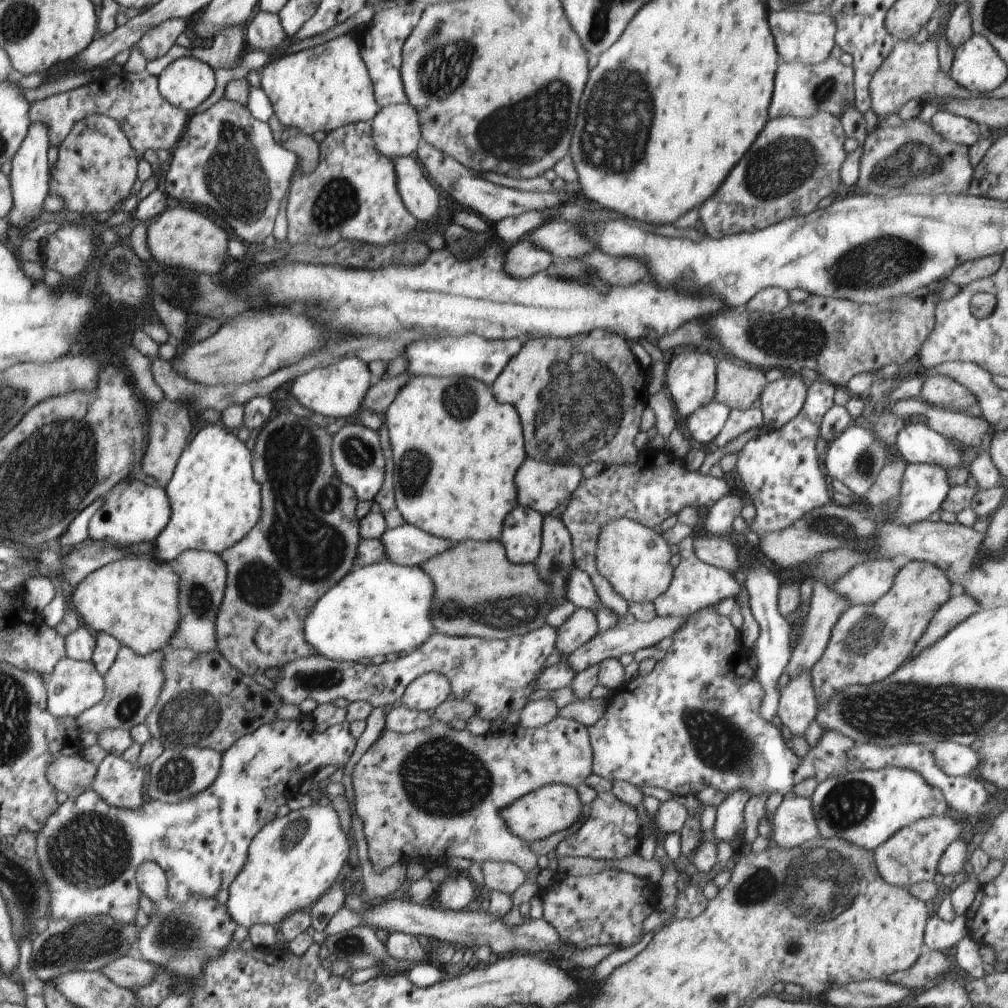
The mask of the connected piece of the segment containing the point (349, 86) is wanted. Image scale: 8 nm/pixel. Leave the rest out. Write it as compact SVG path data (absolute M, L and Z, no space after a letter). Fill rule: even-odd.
M350 34L272 58L261 71L261 88L270 99L278 122L308 136L371 121L380 109L359 43Z

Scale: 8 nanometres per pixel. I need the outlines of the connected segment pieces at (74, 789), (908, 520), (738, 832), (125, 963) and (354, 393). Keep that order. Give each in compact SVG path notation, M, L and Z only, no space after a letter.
M64 755L50 766L47 778L60 792L72 796L93 785L98 772L94 764L79 755Z
M907 463L900 485L900 496L898 497L900 504L894 512L887 511L880 514L880 518L883 522L896 522L896 524L904 524L904 526L926 520L928 516L932 516L936 510L941 508L942 502L948 496L948 491L951 488L948 472L942 466Z
M736 790L727 794L716 812L714 836L724 842L740 840L744 830L744 807L750 798L748 792Z
M122 956L106 964L101 973L116 986L132 990L138 986L148 986L152 978L159 973L159 968L152 962Z
M343 358L335 363L329 362L325 367L316 368L316 370L312 370L312 372L308 372L308 374L298 376L296 380L293 380L289 384L290 390L288 391L291 400L302 404L302 406L311 410L321 419L329 416L333 419L337 419L346 418L355 414L360 409L364 396L366 396L371 385L371 372L368 370L367 363L362 362L359 358Z

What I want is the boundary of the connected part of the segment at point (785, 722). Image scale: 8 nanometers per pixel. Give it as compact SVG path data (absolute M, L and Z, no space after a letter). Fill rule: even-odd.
M802 669L800 676L791 678L790 682L781 689L777 706L778 718L782 720L782 726L786 726L794 736L804 736L808 726L814 722L817 716L817 708L818 702L816 702L816 692L812 684L812 672Z

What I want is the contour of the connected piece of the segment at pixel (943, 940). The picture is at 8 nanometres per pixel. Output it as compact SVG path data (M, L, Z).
M932 915L927 920L923 934L924 948L942 952L968 934L965 915L955 917L952 922L946 922L938 918L938 915Z

